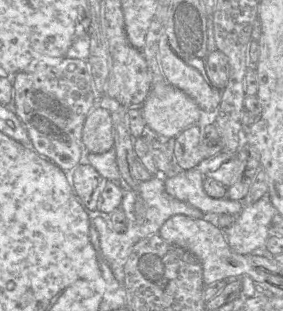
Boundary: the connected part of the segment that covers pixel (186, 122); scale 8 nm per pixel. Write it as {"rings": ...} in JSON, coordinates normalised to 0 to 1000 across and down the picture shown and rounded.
{"rings":[[[590,260],[544,264],[527,305],[498,341],[498,357],[523,421],[541,424],[558,447],[618,447],[657,412],[728,386],[693,328]]]}

